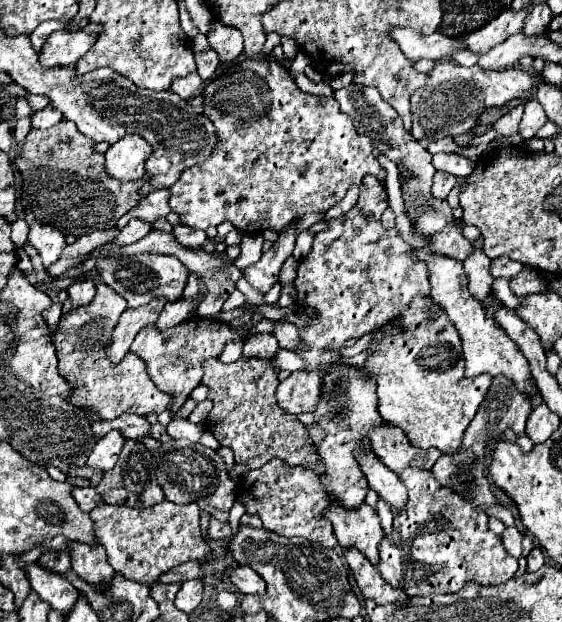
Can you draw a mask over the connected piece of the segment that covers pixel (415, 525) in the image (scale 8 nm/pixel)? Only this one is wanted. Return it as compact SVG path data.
M405 468L401 480L409 490L409 500L403 510L395 512L393 530L379 544L379 574L395 588L407 592L407 596L429 596L435 592L457 592L467 582L483 586L503 584L517 572L517 558L509 556L501 544L501 538L487 528L487 514L473 508L471 502L463 500L457 492L443 488L433 472L423 468Z

